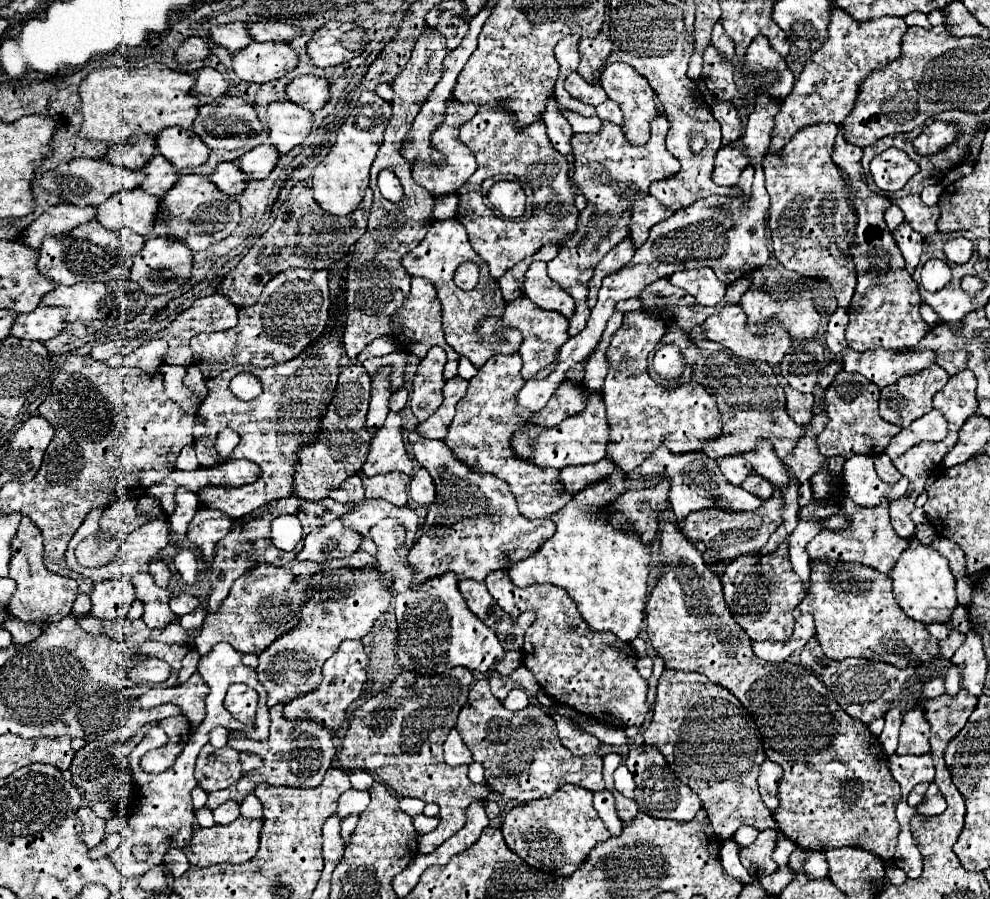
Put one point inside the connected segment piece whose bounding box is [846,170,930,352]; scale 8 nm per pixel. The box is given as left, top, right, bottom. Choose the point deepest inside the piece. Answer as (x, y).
(885, 311)

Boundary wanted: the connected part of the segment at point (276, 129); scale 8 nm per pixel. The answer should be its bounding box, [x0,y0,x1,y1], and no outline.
[268,102,312,154]

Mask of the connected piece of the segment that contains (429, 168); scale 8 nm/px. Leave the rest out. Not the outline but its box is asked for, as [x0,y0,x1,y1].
[412,100,478,198]

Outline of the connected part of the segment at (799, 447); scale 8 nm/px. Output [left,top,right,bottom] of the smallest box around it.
[782,414,826,506]

